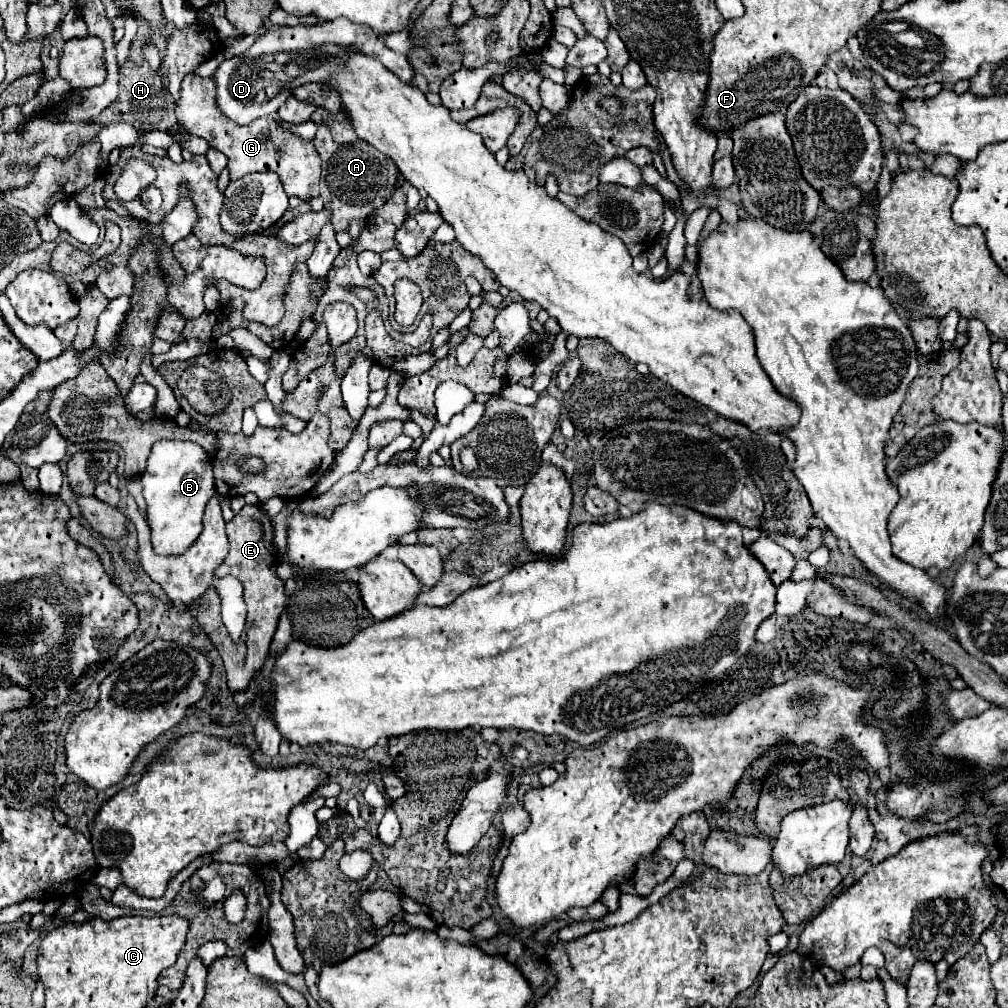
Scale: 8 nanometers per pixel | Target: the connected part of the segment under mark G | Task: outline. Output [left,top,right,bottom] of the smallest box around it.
[176,74,322,200]

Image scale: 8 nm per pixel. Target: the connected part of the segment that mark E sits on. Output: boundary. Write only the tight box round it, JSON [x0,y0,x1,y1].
[198,504,284,692]

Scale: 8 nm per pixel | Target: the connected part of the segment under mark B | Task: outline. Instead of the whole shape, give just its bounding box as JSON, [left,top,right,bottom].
[142,440,216,556]

